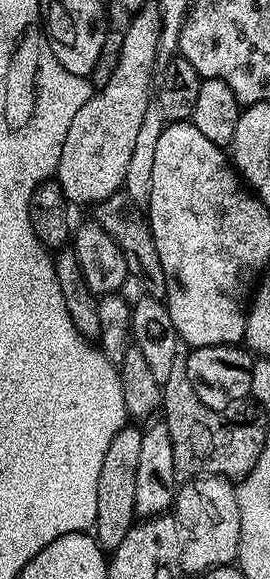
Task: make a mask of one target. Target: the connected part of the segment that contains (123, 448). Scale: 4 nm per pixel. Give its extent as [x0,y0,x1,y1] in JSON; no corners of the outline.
[95,425,142,553]

